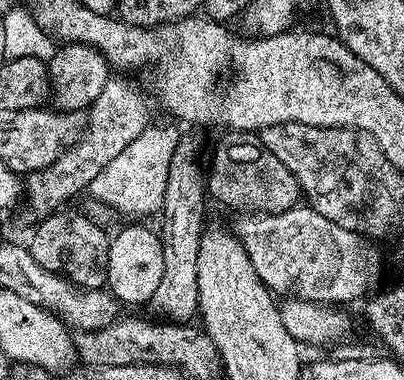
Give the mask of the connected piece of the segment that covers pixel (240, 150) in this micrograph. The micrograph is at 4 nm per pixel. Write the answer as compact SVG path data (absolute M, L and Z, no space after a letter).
M257 140L223 143L214 152L213 163L207 166L207 190L212 201L214 198L225 206L234 206L237 212L246 210L258 214L287 212L303 198L301 185L287 164Z

